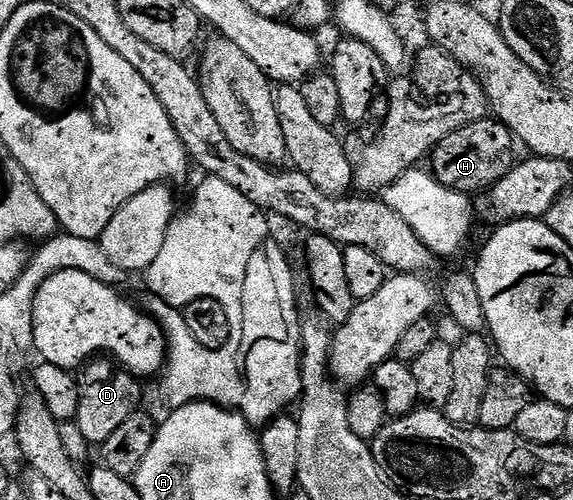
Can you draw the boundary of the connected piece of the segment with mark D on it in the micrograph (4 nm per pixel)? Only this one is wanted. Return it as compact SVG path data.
M111 358L92 359L82 372L83 376L78 377L80 406L74 421L91 446L101 446L121 427L121 422L129 418L129 414L140 411L139 399L143 392L139 389L140 381Z

